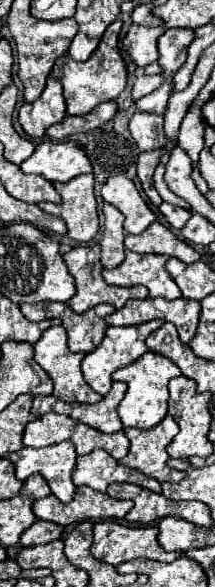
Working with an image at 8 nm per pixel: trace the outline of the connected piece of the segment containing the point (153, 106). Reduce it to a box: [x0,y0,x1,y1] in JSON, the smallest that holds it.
[136,85,172,115]

